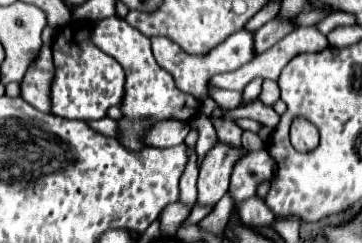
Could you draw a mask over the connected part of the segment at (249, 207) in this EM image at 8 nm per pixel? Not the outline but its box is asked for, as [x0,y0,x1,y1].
[237,196,275,226]

